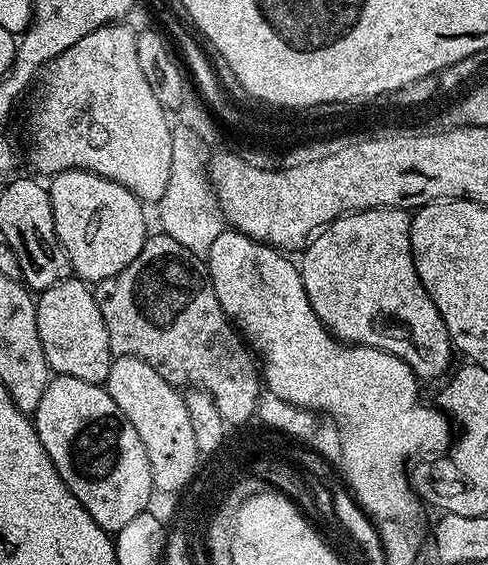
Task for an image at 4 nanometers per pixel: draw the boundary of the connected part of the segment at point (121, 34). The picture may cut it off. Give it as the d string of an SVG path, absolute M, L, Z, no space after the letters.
M124 21L113 22L109 26L104 26L83 36L83 40L71 44L71 48L67 48L67 52L63 52L44 67L39 78L39 82L42 82L41 91L38 92L37 103L34 104L33 111L29 114L29 162L38 170L38 172L36 171L38 175L52 176L61 174L64 170L86 170L127 188L127 192L131 192L143 204L150 204L149 202L157 204L167 189L167 182L171 175L171 119L169 120L170 115L165 107L159 104L159 100L155 100L155 92L151 92L151 84L147 84L147 79L143 77L143 71L139 68L138 31L125 25Z

